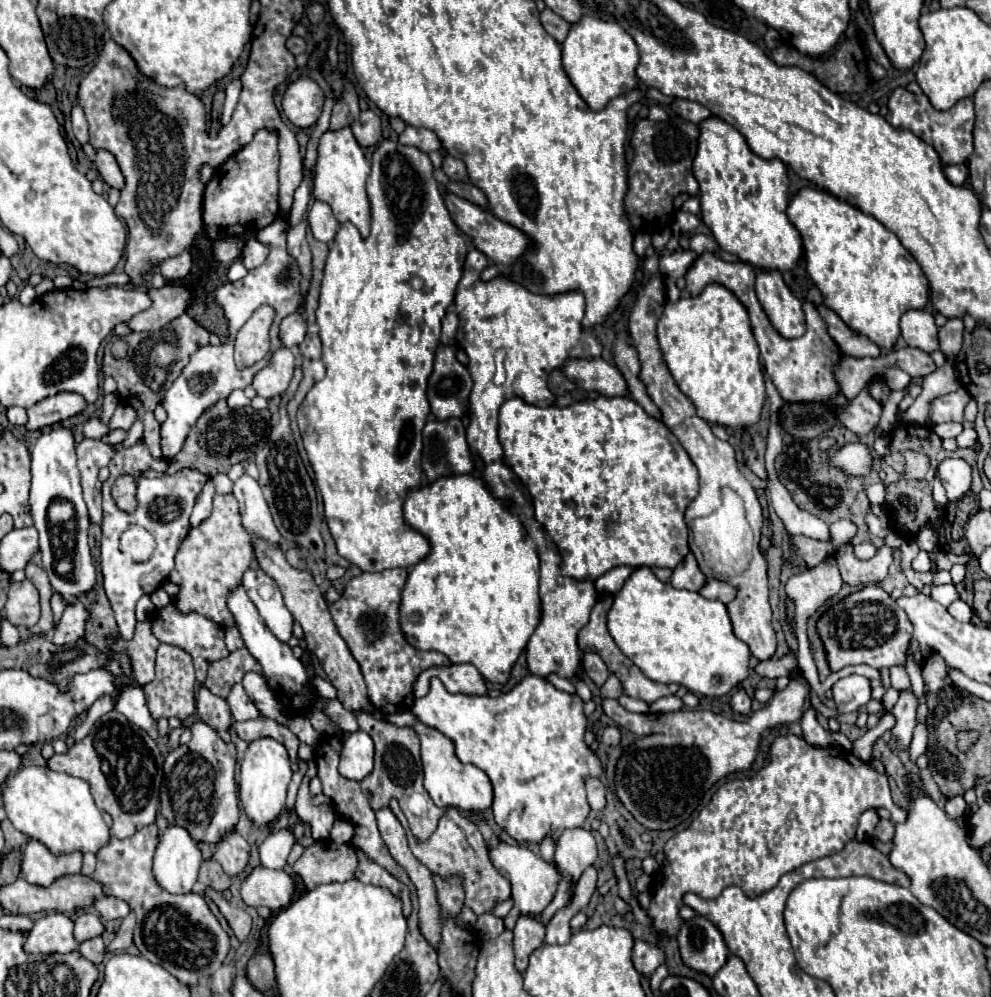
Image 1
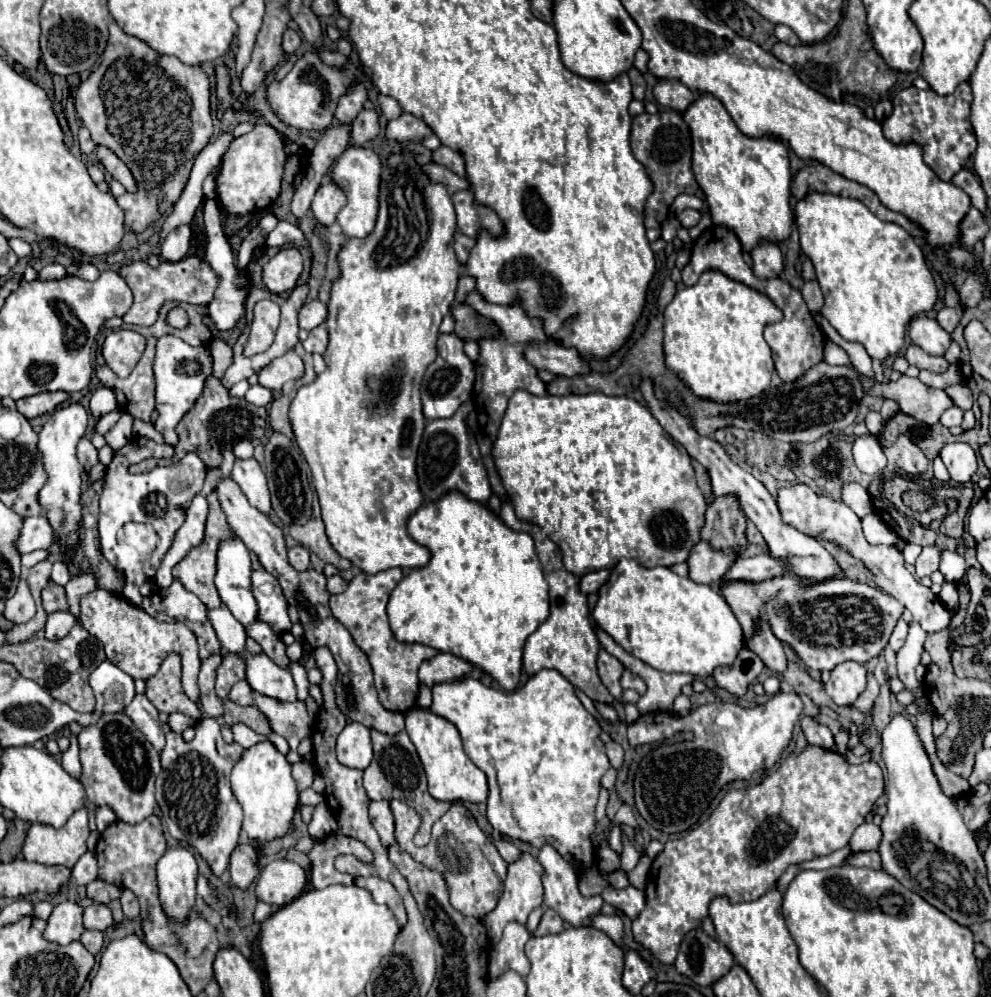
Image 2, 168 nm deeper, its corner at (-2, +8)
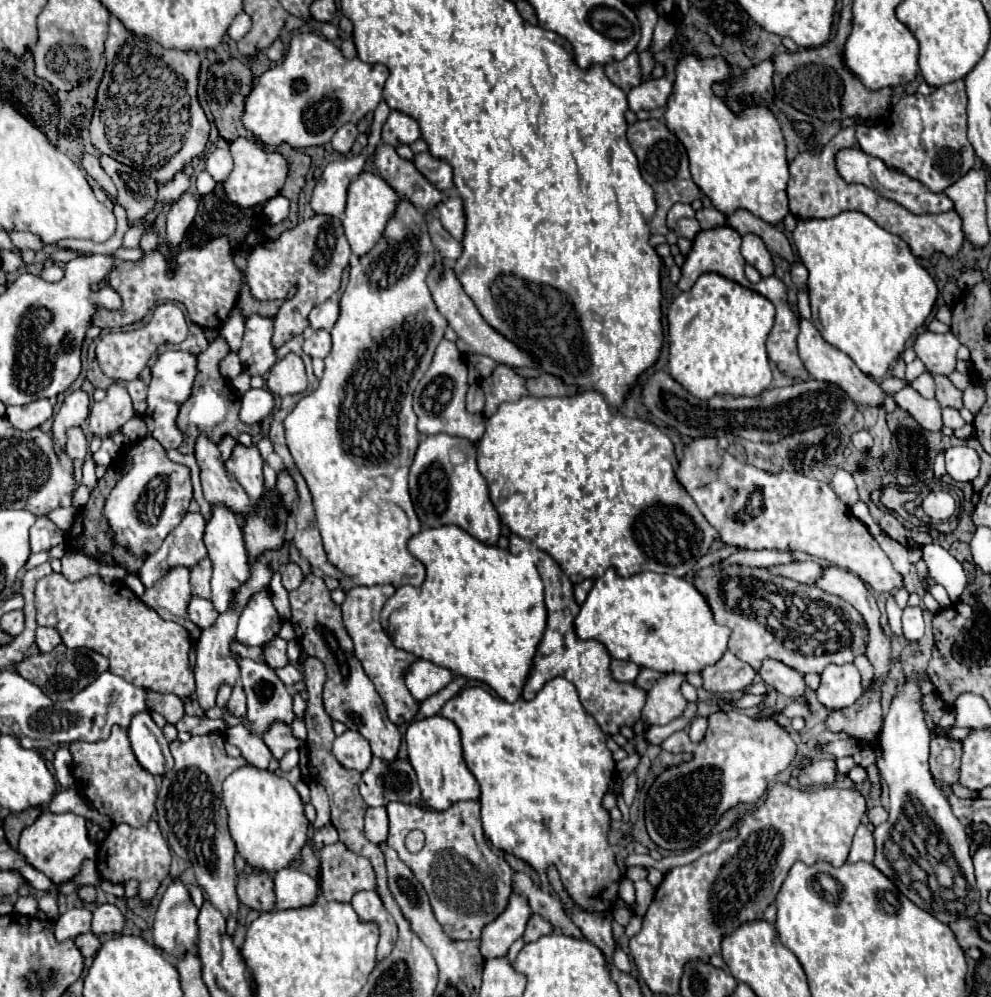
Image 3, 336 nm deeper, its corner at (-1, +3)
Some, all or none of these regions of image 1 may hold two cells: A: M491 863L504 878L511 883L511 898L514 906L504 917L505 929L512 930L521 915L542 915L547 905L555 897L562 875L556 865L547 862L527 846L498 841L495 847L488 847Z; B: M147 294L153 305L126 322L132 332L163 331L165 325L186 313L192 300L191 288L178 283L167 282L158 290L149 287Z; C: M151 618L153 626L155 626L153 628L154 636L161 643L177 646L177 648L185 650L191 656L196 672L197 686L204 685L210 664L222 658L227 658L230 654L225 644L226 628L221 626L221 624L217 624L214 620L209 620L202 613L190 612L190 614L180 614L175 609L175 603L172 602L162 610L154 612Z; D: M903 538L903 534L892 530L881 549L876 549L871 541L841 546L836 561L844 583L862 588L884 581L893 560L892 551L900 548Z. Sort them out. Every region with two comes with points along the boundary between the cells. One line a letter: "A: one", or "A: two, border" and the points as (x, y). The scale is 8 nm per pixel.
A: one
B: one
C: one
D: two, border (852, 546), (852, 552), (860, 559), (870, 558), (878, 549)

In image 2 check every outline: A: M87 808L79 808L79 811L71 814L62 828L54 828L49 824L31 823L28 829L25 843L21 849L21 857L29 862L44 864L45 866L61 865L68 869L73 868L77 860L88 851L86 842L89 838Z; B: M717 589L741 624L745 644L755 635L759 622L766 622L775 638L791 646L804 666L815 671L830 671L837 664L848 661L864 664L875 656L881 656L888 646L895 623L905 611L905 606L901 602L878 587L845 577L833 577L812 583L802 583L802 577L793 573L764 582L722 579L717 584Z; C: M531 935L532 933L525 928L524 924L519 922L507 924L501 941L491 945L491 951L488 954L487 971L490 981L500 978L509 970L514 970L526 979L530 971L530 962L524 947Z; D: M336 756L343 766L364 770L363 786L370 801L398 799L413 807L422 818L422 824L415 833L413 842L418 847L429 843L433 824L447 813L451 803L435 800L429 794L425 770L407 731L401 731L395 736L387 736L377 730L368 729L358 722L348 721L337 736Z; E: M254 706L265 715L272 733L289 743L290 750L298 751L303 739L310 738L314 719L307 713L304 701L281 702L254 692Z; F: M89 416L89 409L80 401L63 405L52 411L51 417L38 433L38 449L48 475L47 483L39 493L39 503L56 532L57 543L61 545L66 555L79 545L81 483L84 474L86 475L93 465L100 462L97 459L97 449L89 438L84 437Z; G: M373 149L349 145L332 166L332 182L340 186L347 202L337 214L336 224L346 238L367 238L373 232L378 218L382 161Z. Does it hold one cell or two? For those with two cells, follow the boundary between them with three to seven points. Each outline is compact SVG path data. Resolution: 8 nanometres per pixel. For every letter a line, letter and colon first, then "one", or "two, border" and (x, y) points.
A: one
B: one
C: one
D: two, border (370, 729), (369, 737), (373, 757), (364, 768), (364, 771)
E: one
F: two, border (83, 437), (76, 443), (75, 455), (84, 473)
G: one

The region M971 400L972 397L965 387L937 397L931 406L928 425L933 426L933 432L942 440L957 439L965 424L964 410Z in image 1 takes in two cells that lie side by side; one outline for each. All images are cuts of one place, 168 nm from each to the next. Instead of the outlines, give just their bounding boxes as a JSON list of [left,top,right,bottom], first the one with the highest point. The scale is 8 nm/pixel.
[[928,387,972,426],[933,422,964,440]]

